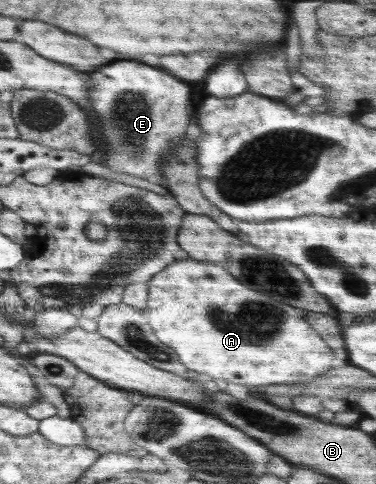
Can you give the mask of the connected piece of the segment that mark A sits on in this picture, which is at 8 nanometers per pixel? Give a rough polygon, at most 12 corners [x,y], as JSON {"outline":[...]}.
{"outline":[[177,261],[143,312],[188,369],[310,381],[334,353],[303,310]]}

